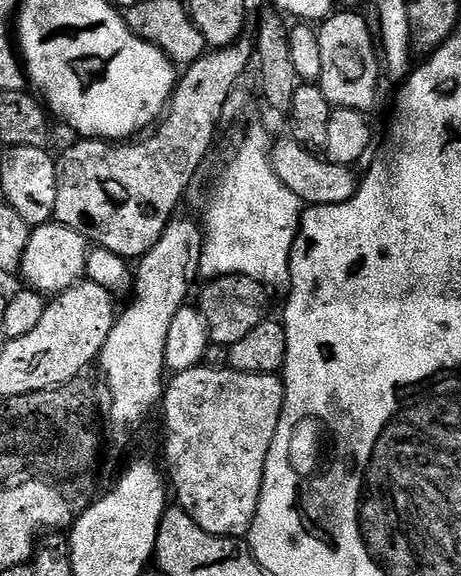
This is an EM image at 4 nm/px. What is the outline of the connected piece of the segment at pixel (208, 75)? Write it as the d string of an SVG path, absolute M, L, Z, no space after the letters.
M241 38L225 48L205 51L199 60L183 69L162 119L147 134L140 134L123 142L80 138L75 141L77 144L70 145L61 156L57 155L58 198L54 202L55 223L81 232L89 241L123 256L129 262L139 261L140 257L156 245L158 238L162 238L166 226L177 215L176 207L179 206L184 191L191 186L196 171L203 166L204 159L212 148L216 127L221 126L223 121L226 100L238 88L248 63L251 65L253 60L254 44L248 38Z

